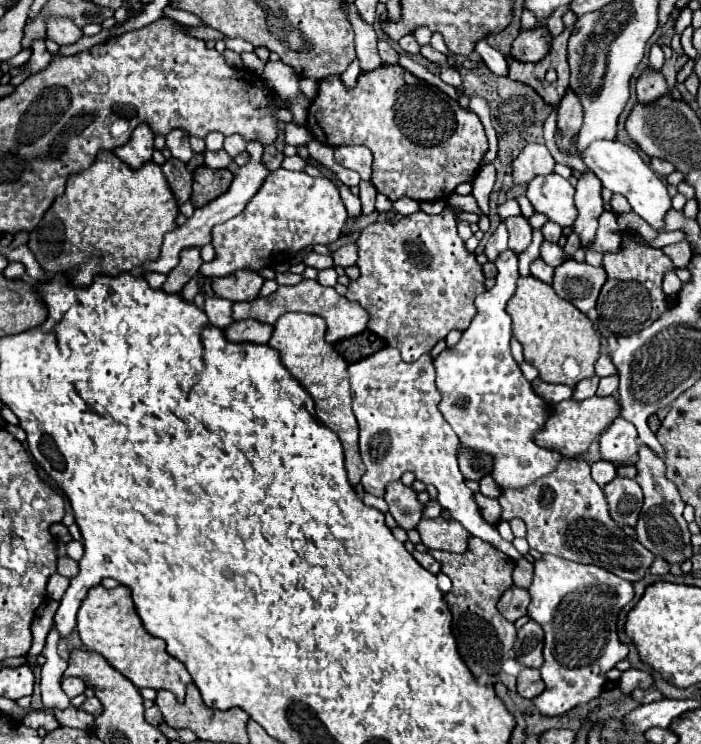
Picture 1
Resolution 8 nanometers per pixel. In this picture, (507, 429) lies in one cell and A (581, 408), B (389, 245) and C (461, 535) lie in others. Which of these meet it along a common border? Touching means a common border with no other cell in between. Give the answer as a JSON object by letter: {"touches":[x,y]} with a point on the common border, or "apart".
{"A":{"touches":[542,431]},"B":{"touches":[475,310]},"C":"apart"}

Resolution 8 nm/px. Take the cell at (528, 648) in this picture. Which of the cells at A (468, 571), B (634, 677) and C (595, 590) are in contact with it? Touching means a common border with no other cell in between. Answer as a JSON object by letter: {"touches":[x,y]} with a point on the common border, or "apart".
{"A":{"touches":[514,643]},"B":"apart","C":{"touches":[542,639]}}

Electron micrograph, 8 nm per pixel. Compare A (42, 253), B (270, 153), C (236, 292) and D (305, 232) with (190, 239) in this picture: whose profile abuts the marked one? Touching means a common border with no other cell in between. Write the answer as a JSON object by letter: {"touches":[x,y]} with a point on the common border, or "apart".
{"A":{"touches":[160,249]},"B":{"touches":[264,162]},"C":"apart","D":{"touches":[241,210]}}

